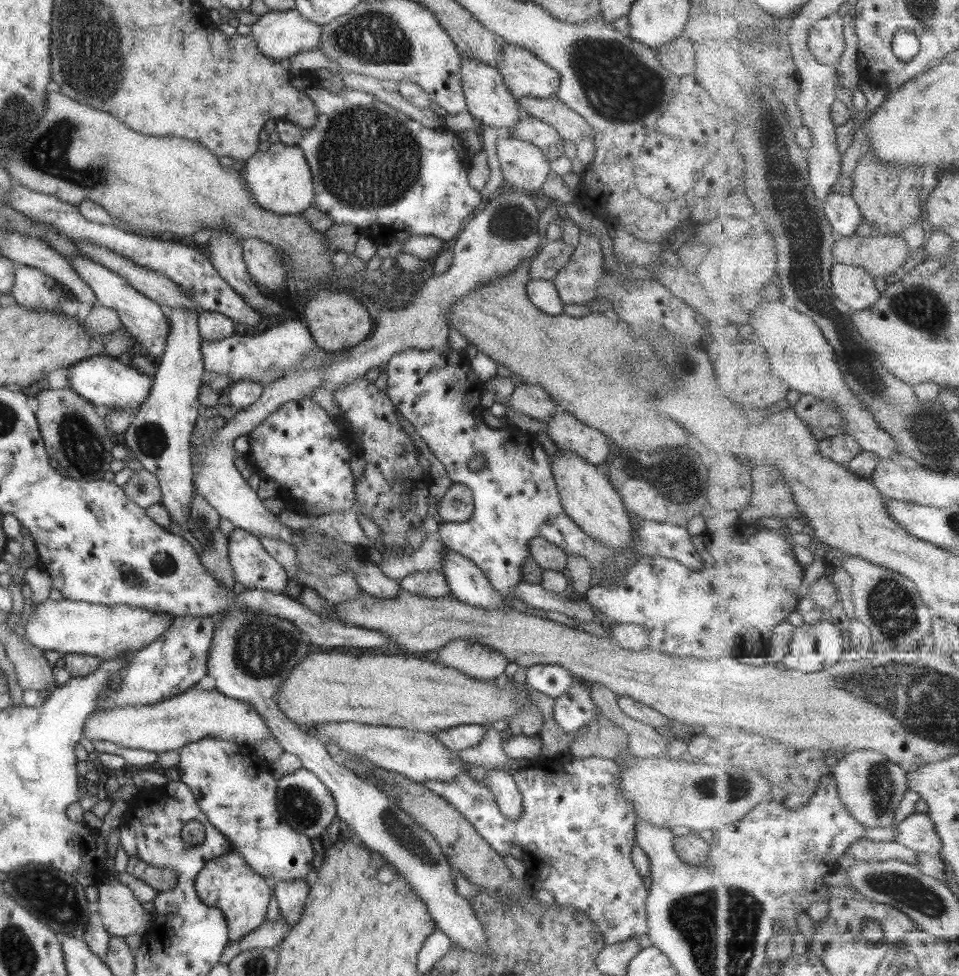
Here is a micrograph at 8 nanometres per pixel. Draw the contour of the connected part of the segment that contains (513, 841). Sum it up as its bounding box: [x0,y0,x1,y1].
[421,757,648,945]

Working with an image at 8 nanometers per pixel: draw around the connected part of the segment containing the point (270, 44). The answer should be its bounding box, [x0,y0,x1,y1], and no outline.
[250,8,320,61]

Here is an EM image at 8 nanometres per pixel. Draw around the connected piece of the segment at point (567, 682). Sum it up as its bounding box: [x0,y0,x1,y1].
[525,664,572,700]

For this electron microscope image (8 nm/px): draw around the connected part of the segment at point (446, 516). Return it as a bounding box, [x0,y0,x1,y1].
[438,483,473,525]

